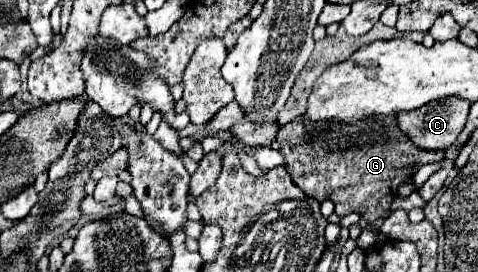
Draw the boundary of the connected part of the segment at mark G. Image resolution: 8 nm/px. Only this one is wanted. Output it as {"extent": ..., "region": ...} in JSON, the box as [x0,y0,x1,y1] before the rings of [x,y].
{"extent":[272,115,444,223],"region":[[[304,115],[296,117],[294,121],[282,125],[278,129],[278,135],[274,137],[272,149],[280,151],[286,159],[284,167],[294,179],[294,183],[310,197],[324,201],[330,199],[336,205],[336,213],[348,215],[348,213],[360,213],[368,223],[386,219],[390,213],[390,203],[398,195],[398,187],[408,181],[422,165],[428,163],[442,163],[444,151],[426,151],[416,147],[398,127],[396,115],[372,115],[362,119],[360,123],[330,123],[330,121],[314,121],[306,123]]]}

